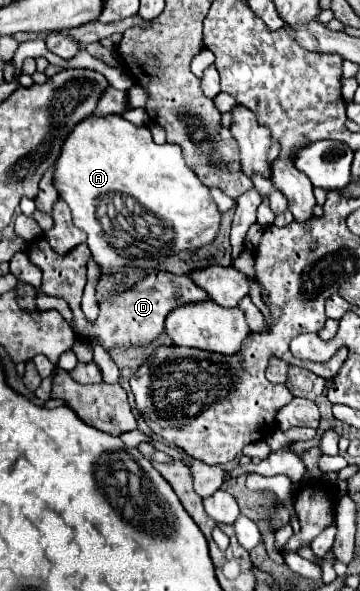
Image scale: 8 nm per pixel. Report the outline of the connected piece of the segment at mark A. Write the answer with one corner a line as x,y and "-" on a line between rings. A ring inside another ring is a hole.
92,114
74,126
54,164
54,186
60,198
70,206
74,224
88,234
86,244
102,272
116,272
120,266
142,270
158,268
166,256
212,242
220,226
218,206
210,198
208,188
186,166
180,148
156,144
148,126
134,126
120,114

